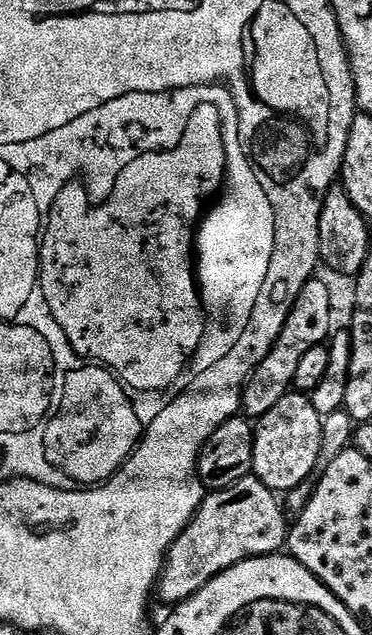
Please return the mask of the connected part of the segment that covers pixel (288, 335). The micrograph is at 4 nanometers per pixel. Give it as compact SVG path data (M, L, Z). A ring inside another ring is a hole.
M315 276L304 284L300 296L294 301L294 306L288 312L288 320L284 320L284 328L280 328L280 336L272 344L268 356L260 360L260 364L250 373L250 379L242 388L241 413L251 420L263 418L268 408L276 404L285 394L291 393L296 376L296 367L300 364L304 352L323 345L331 337L329 328L329 313L331 301L328 288L323 279Z

